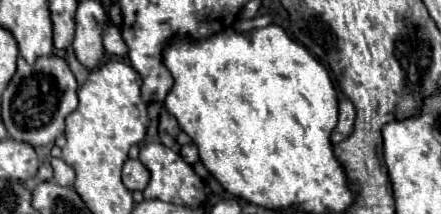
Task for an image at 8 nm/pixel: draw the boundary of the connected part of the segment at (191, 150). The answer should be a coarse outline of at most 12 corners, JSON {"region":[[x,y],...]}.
{"region":[[195,144],[181,146],[181,158],[187,164],[199,160],[199,152]]}

